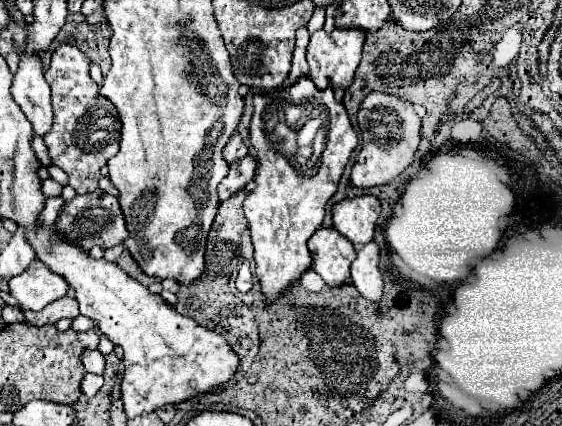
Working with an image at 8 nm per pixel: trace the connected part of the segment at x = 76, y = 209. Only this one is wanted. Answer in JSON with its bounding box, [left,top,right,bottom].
[56,189,128,251]

